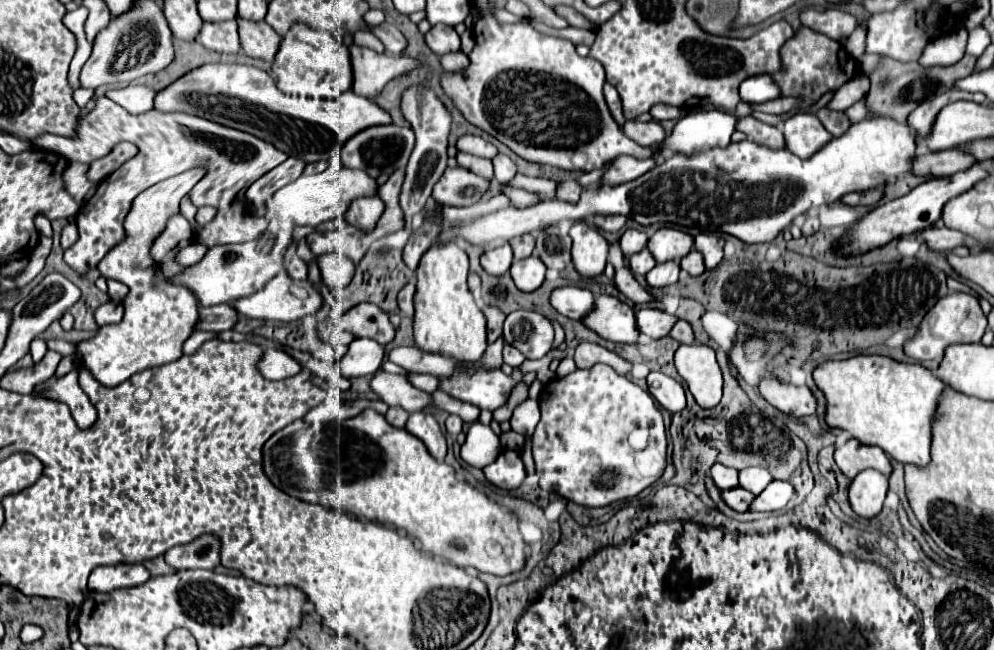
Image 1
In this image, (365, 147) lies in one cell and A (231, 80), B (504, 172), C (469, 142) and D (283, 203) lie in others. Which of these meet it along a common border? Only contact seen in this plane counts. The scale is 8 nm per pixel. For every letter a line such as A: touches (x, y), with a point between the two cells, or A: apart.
A: touches (365, 128)
B: apart
C: apart
D: touches (362, 170)

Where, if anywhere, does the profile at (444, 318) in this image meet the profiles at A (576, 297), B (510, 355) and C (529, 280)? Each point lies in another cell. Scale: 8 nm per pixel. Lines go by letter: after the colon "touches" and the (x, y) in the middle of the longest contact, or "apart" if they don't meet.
A: apart
B: apart
C: apart

